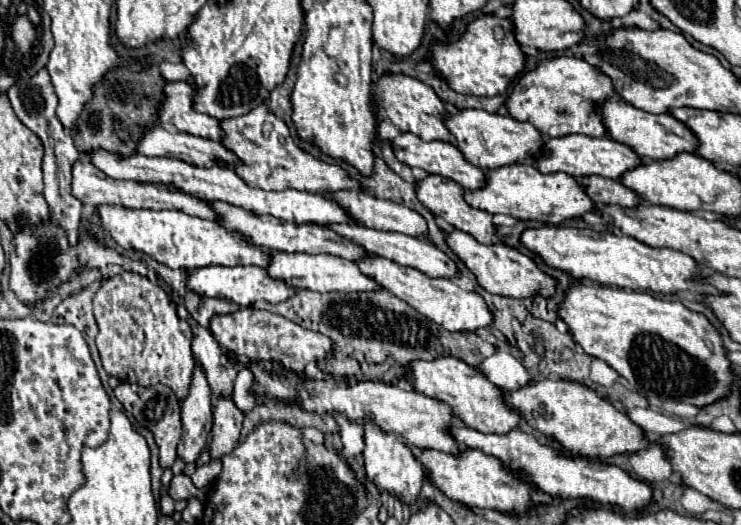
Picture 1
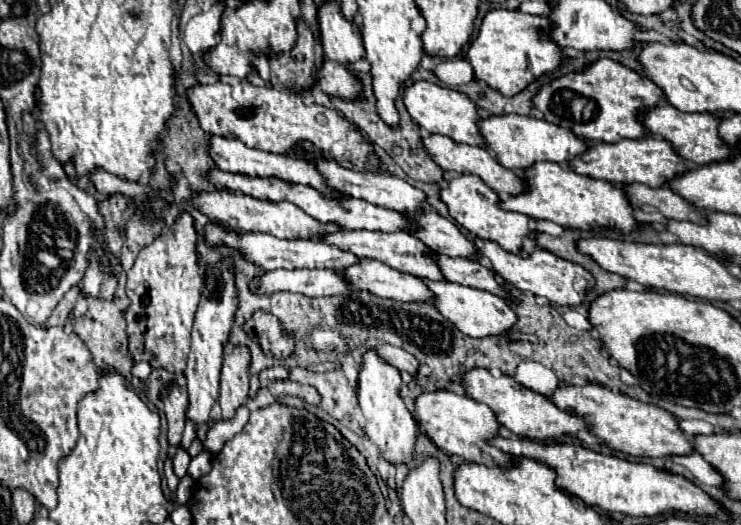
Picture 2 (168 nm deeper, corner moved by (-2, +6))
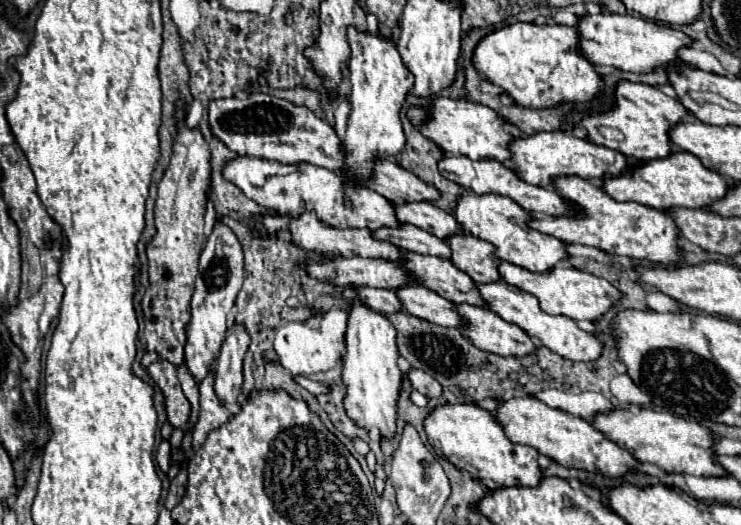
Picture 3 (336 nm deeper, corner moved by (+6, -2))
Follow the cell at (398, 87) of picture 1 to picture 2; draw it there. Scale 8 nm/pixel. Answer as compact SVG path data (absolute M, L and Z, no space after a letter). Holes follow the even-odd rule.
M417 81L411 87L405 89L405 107L413 121L421 127L427 129L433 135L447 135L455 139L457 143L467 143L467 145L477 145L485 147L487 143L483 141L483 135L479 133L479 109L473 99L469 99L465 93L459 93L449 87L441 87L429 81Z

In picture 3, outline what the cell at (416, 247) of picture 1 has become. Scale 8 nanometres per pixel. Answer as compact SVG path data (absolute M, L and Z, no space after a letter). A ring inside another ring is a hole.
M503 279L495 283L475 283L475 287L491 311L495 311L505 321L519 325L529 337L535 337L539 343L549 347L553 353L565 359L571 359L571 361L593 361L601 355L601 343L595 339L593 333L581 331L575 325L575 321L569 317L563 317L563 315L553 317L545 313L539 307L539 301L535 301L535 297L531 297L529 293L523 293L521 289L515 289L513 285L507 285Z

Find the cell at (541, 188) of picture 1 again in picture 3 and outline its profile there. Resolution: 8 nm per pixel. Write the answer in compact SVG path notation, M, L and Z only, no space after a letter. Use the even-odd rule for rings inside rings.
M561 175L553 179L553 185L565 201L573 203L579 209L579 213L573 217L561 215L553 219L531 219L529 221L531 229L553 235L565 243L581 243L613 255L627 255L631 259L645 259L645 261L663 263L663 265L677 263L679 247L675 239L679 237L679 231L667 213L633 201L629 203L615 201L601 187L595 187L593 183L581 177Z

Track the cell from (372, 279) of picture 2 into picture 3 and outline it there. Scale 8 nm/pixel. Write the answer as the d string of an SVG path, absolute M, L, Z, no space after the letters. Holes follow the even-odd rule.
M403 285L395 289L395 295L403 305L401 309L413 317L443 327L461 327L461 317L457 315L455 305L421 285Z

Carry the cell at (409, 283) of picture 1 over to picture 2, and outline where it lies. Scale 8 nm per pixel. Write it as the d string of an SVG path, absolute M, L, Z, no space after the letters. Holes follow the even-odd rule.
M423 279L425 285L435 293L433 305L439 309L443 317L447 317L461 333L469 337L489 337L489 335L503 335L509 333L517 321L515 311L497 295L489 291L479 291L473 287L463 287L459 283L451 281L427 281Z

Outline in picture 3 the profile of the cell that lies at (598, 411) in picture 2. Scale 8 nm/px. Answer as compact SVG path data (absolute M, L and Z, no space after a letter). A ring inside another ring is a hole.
M611 409L597 413L589 423L601 431L607 439L615 441L621 449L629 451L641 463L653 463L667 473L689 473L701 477L725 475L721 465L713 461L713 435L707 427L701 427L695 421L685 421L671 413L659 413L651 409Z

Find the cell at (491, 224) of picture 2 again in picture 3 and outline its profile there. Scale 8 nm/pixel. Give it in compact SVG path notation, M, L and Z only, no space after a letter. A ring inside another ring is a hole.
M465 193L459 197L453 215L463 231L483 241L489 241L495 247L495 257L499 257L501 261L509 261L523 269L543 273L547 269L553 269L559 261L567 259L567 253L563 251L565 243L535 229L531 231L531 227L527 225L529 213L509 197L501 197L493 193L483 193L483 195Z

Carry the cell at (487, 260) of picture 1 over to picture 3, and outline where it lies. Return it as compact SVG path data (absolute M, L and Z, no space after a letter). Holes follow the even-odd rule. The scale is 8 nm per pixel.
M501 261L499 263L499 275L505 283L533 295L541 309L549 315L565 315L569 319L587 319L587 321L595 321L599 319L603 313L607 313L611 309L611 305L621 297L621 293L605 279L595 277L591 273L573 269L569 265L557 265L547 273L533 273L527 269L521 269L513 263Z

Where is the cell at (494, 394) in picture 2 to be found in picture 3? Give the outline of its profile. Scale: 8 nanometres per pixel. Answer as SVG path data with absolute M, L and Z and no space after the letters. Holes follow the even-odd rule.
M529 395L499 401L497 409L493 411L493 417L505 429L505 435L513 443L529 445L537 449L541 455L547 455L549 459L567 467L581 467L601 475L621 477L631 469L631 465L637 463L627 451L623 451L615 441L607 439L603 433L593 429L591 423L587 423L585 419L563 413L561 409L551 409L549 405L543 405L539 399Z

